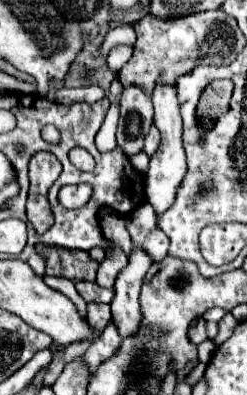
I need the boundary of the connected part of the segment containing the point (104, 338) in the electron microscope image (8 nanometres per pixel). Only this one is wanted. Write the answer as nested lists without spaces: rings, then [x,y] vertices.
[[[109,323],[107,327],[105,327],[105,331],[101,333],[101,339],[97,339],[95,343],[91,343],[91,347],[83,353],[83,363],[87,365],[87,367],[99,367],[103,361],[107,361],[107,359],[111,359],[117,351],[119,351],[119,347],[121,347],[121,337],[119,337],[119,333],[117,333],[117,329],[113,327],[113,323]]]

